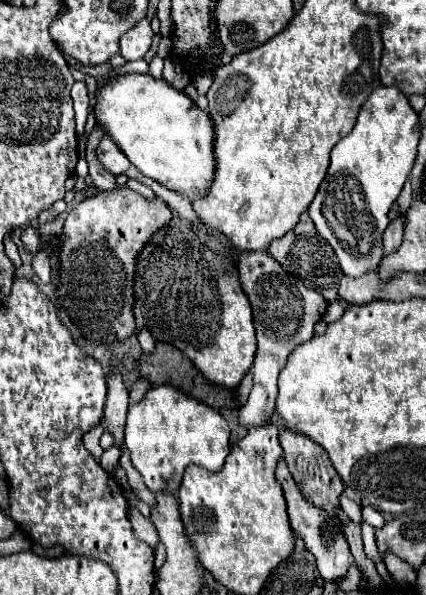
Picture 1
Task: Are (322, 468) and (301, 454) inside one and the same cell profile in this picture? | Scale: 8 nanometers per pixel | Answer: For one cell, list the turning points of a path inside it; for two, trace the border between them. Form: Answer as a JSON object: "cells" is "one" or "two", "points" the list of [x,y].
{"cells":"one","points":[[315,454]]}

